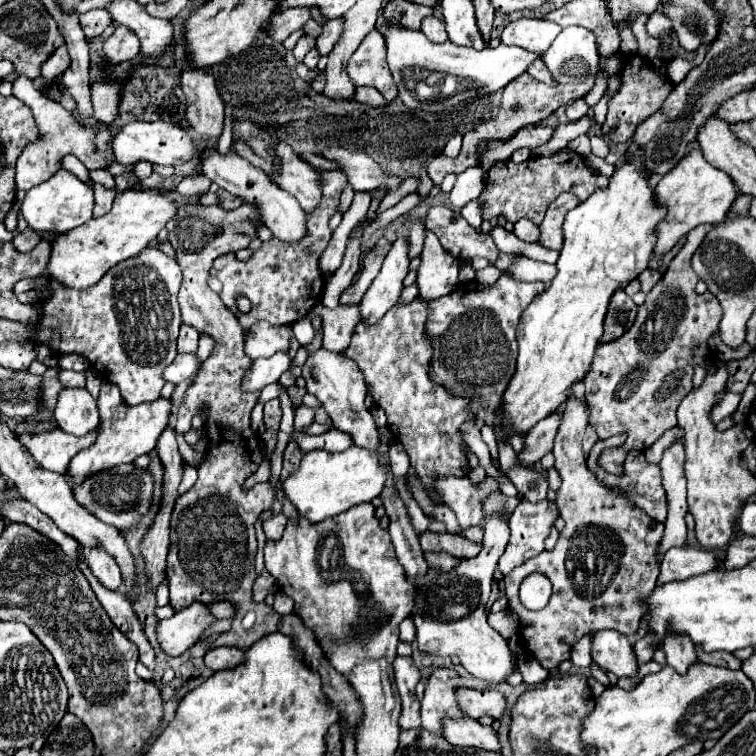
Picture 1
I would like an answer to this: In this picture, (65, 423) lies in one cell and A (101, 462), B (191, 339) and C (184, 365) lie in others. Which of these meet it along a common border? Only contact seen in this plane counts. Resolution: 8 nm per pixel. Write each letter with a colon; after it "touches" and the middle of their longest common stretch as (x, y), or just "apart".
A: touches (98, 411)
B: apart
C: apart

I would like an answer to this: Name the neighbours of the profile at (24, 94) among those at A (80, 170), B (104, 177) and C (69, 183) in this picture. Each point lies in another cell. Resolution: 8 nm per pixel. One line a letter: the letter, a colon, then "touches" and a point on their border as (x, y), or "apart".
A: touches (77, 157)
B: touches (96, 169)
C: touches (43, 181)

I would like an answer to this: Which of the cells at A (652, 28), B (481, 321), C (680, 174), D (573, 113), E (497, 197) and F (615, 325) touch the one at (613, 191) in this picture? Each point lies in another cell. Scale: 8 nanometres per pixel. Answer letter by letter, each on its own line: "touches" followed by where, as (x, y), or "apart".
A: apart
B: touches (517, 353)
C: touches (661, 220)
D: apart
E: touches (596, 190)
F: touches (605, 313)

